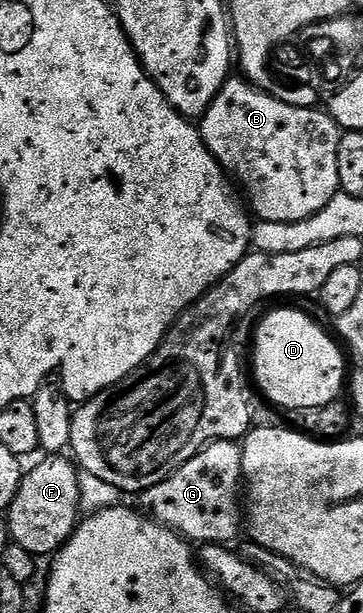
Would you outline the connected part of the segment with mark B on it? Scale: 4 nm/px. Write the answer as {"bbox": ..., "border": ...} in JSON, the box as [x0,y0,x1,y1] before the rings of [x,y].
{"bbox":[197,76,341,224],"border":[[[231,76],[223,83],[223,86],[217,92],[217,96],[209,104],[207,111],[203,113],[203,117],[198,123],[197,129],[200,138],[203,139],[204,144],[209,148],[209,152],[212,156],[219,161],[219,165],[223,167],[224,171],[226,171],[232,179],[234,179],[237,186],[237,181],[239,181],[239,186],[243,189],[244,194],[242,194],[242,197],[249,207],[250,213],[260,222],[289,224],[290,222],[296,222],[297,220],[305,220],[309,216],[313,216],[319,212],[321,208],[325,208],[325,204],[329,204],[329,200],[333,200],[333,196],[340,193],[339,177],[337,176],[337,148],[339,147],[341,131],[339,125],[331,119],[330,113],[328,113],[326,109],[297,108],[293,104],[285,104],[281,100],[269,96],[264,90],[259,90],[255,86],[252,86],[246,78],[242,76],[236,76],[236,78],[235,76]]]}

